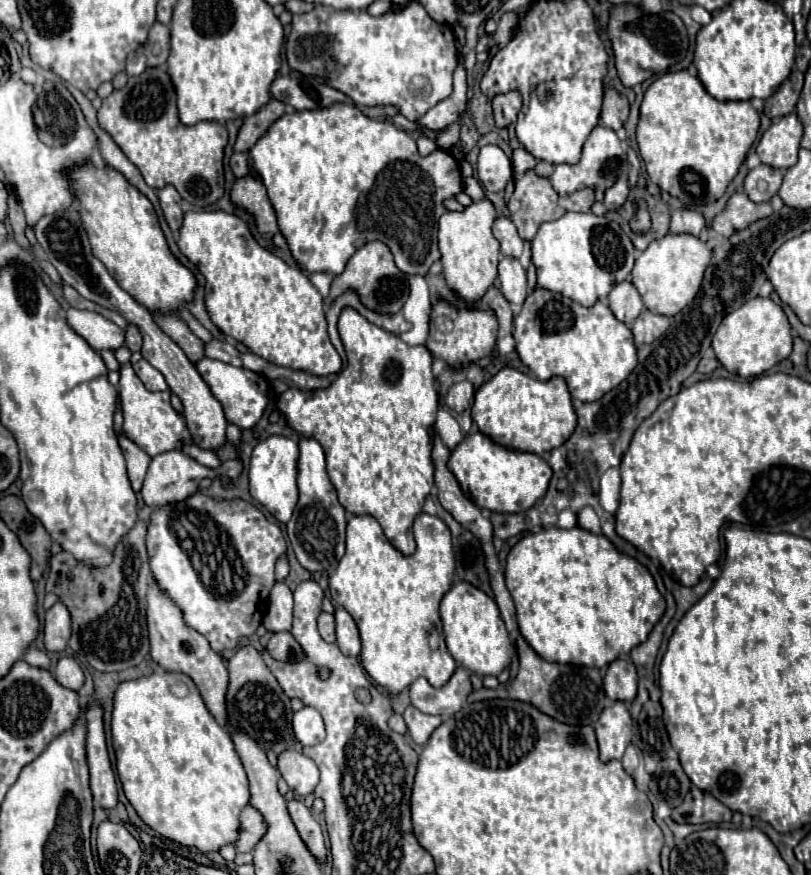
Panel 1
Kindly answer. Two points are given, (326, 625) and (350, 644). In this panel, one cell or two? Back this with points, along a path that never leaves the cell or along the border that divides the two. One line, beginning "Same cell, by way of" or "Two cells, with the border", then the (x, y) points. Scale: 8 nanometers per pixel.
Two cells, with the border (334, 614), (336, 624), (335, 630), (337, 637), (337, 641), (335, 643)

